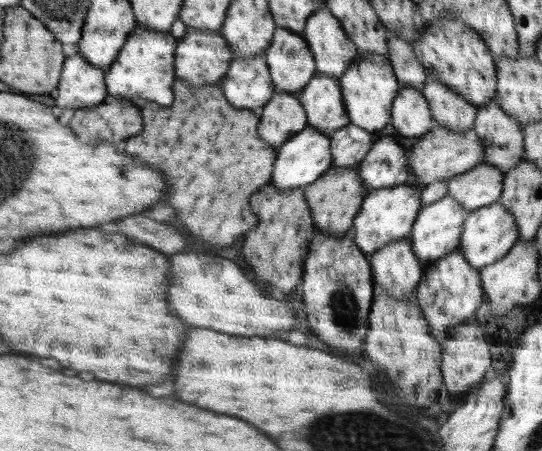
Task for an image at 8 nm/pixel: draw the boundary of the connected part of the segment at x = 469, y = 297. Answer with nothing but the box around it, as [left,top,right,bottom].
[415,248,483,344]

